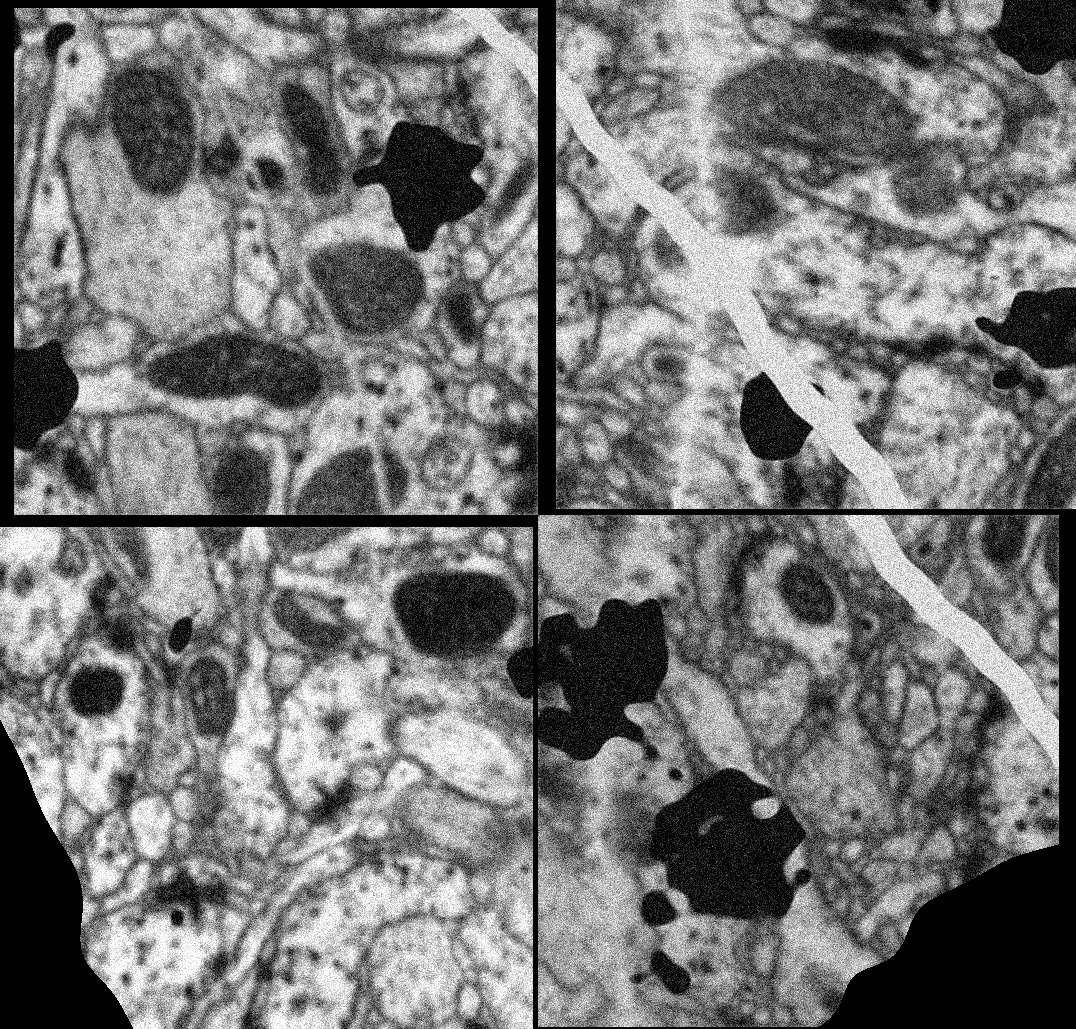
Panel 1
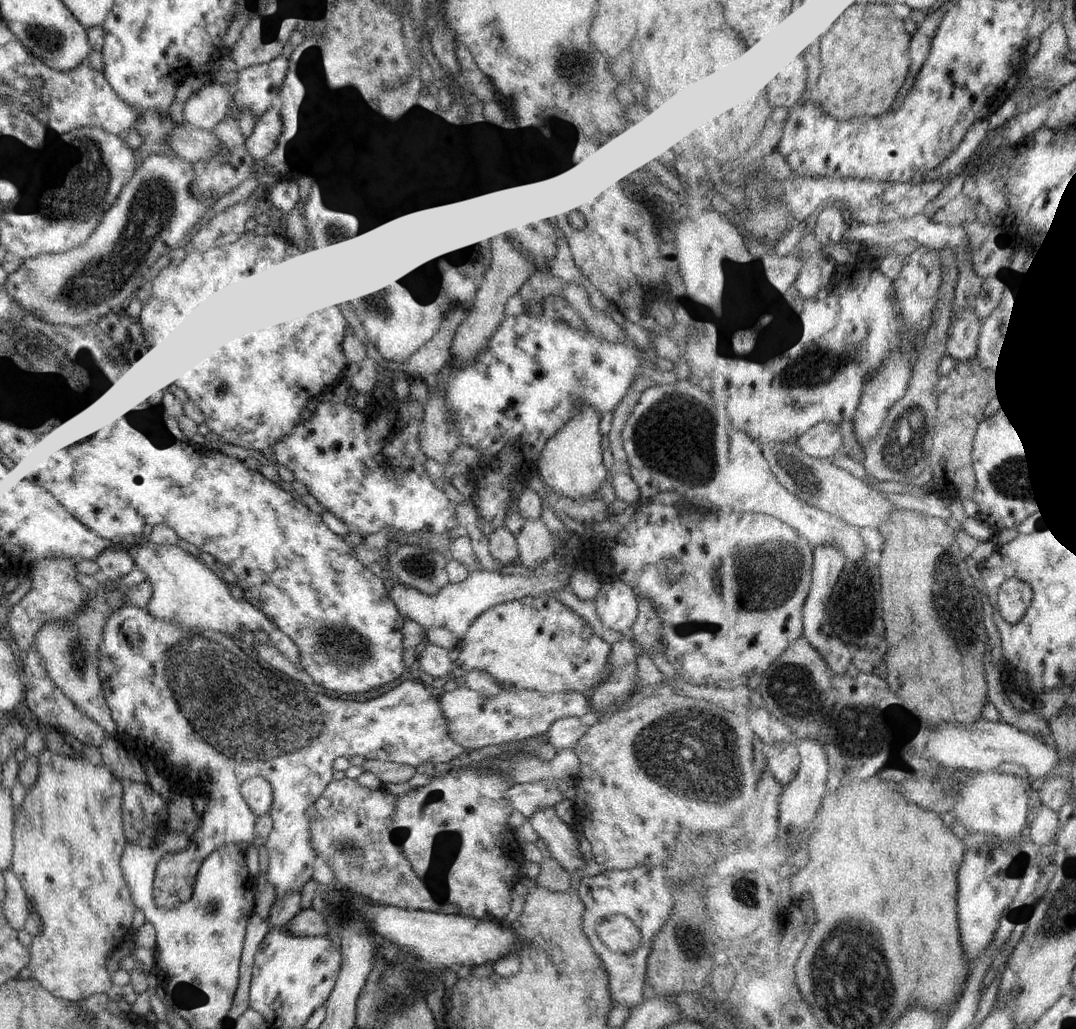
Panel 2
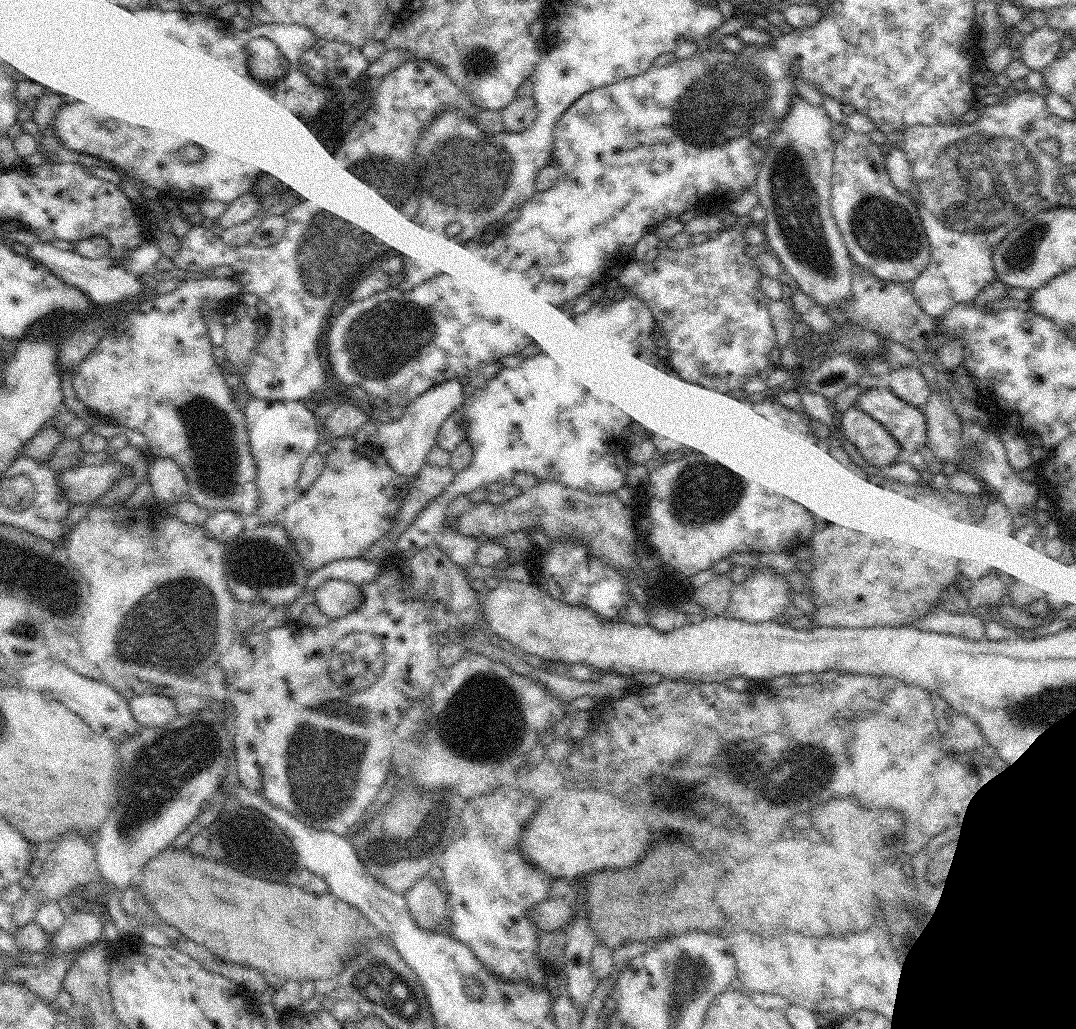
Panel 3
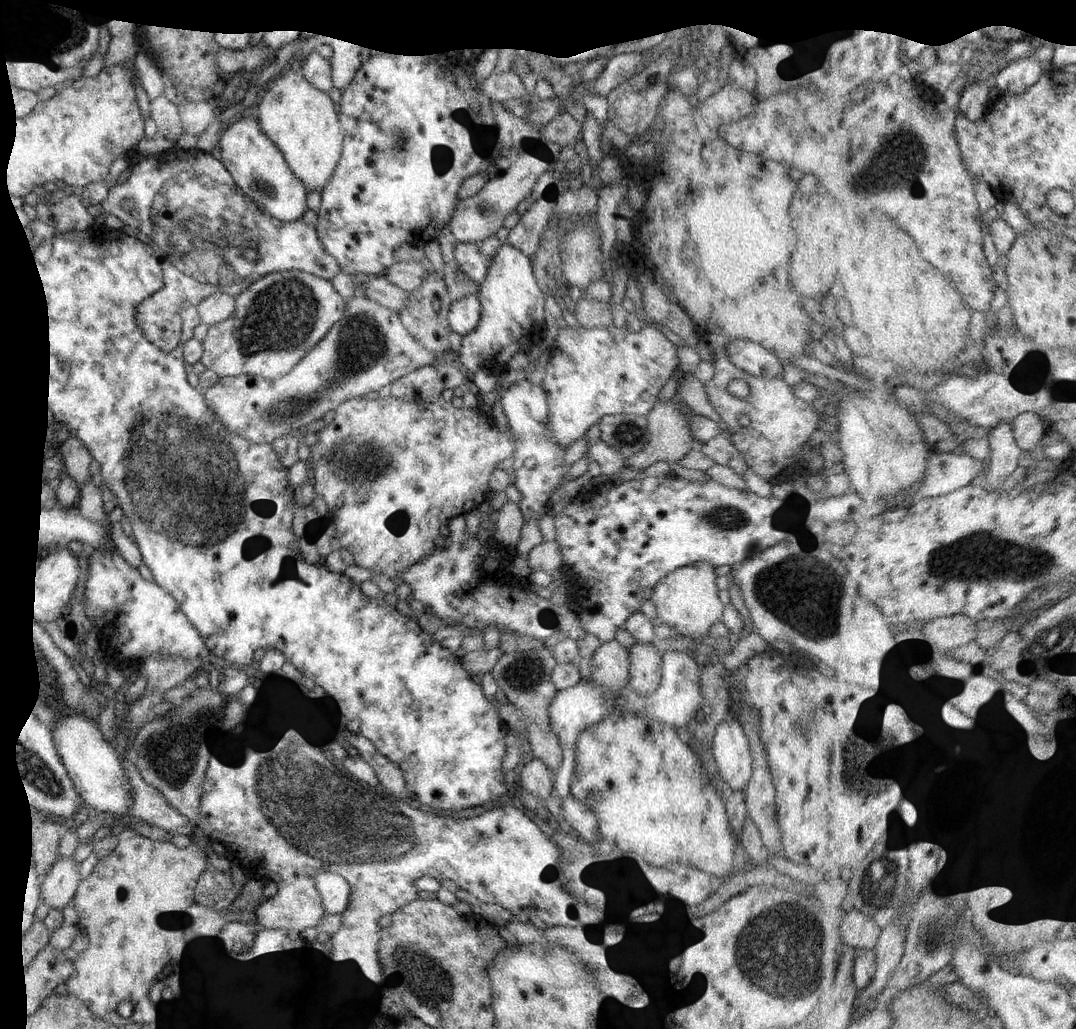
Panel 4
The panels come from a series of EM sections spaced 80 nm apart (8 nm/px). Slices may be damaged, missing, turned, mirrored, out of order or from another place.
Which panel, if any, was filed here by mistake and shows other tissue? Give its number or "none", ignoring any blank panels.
none

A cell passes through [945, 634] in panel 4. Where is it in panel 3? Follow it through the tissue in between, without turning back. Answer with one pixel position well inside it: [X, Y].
[425, 905]

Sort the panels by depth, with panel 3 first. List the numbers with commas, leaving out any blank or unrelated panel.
3, 1, 2, 4

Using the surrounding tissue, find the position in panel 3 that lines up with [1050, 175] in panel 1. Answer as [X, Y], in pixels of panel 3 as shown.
[532, 69]

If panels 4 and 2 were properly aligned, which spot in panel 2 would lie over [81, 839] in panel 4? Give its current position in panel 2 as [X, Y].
[1, 773]

